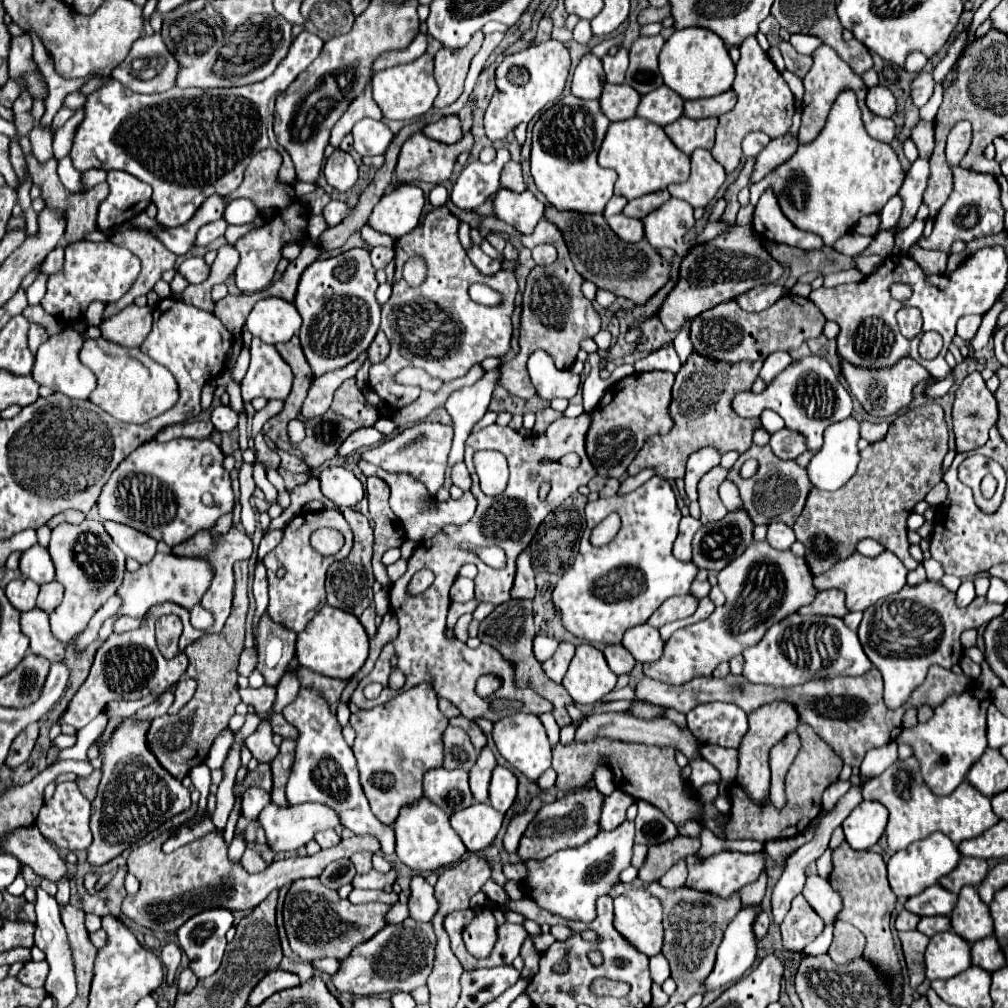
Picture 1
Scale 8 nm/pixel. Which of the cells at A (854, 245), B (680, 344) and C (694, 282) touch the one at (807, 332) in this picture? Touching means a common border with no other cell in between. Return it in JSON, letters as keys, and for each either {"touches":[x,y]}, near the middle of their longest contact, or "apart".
{"A":"apart","B":{"touches":[689,339]},"C":{"touches":[710,308]}}

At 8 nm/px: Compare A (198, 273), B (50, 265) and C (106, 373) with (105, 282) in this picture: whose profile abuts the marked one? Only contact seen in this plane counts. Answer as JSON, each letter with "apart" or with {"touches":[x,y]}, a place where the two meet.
{"A":"apart","B":{"touches":[62,262]},"C":"apart"}

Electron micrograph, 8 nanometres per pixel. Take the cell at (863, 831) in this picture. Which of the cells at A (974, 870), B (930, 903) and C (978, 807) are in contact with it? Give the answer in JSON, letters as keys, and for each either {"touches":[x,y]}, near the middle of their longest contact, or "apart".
{"A":"apart","B":"apart","C":{"touches":[888,815]}}

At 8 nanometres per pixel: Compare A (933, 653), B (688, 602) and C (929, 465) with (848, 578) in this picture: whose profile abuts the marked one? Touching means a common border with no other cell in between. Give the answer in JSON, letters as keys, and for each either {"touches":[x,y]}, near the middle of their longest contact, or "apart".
{"A":{"touches":[882,598]},"B":"apart","C":{"touches":[898,557]}}

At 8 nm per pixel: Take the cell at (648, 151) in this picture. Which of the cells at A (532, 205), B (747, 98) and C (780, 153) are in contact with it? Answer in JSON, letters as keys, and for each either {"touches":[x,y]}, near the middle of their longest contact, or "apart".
{"A":"apart","B":"apart","C":"apart"}

